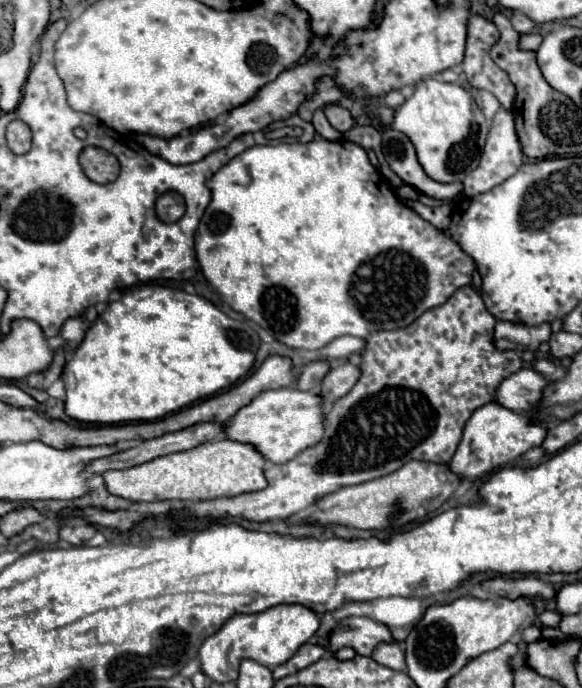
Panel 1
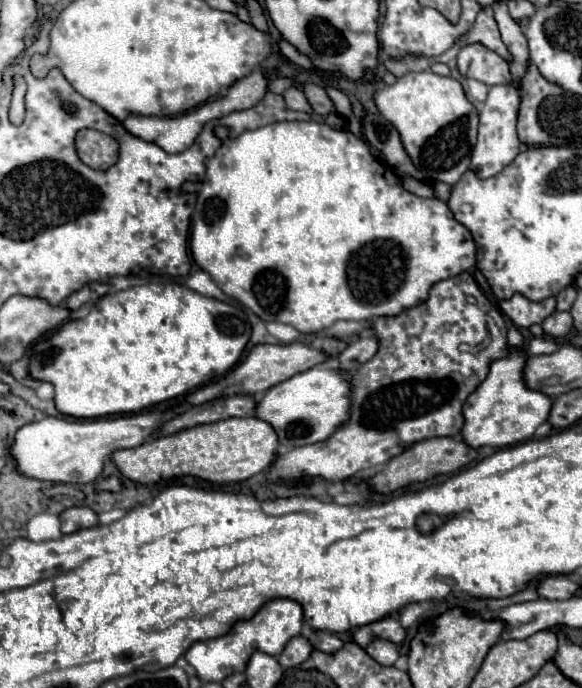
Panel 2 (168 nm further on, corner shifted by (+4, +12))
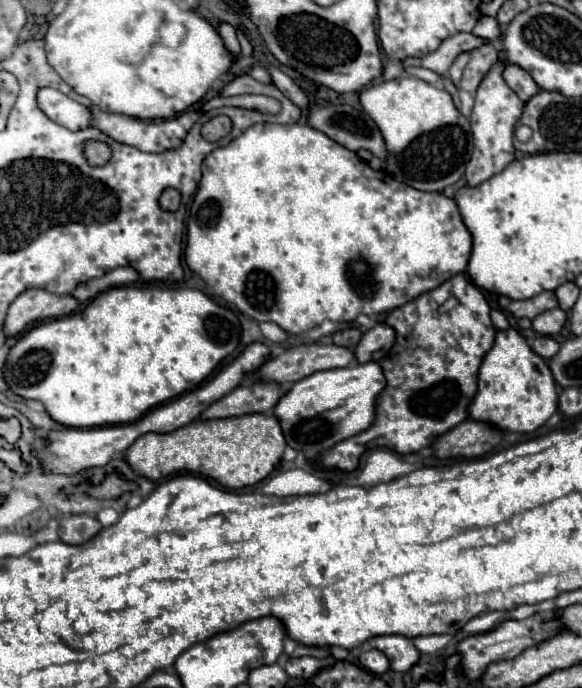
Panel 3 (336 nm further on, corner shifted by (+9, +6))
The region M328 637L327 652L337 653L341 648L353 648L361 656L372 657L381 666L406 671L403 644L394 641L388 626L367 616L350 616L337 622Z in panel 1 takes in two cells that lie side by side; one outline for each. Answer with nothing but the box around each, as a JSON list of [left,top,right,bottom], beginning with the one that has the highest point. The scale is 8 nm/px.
[[327,616,392,657],[372,641,406,671]]

